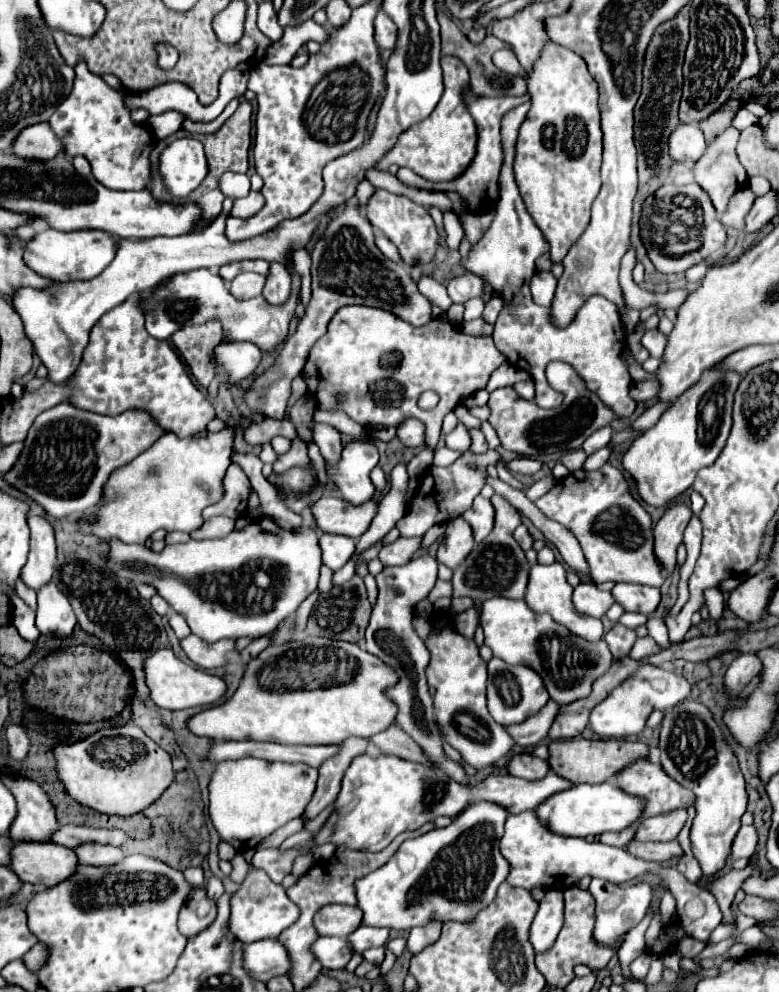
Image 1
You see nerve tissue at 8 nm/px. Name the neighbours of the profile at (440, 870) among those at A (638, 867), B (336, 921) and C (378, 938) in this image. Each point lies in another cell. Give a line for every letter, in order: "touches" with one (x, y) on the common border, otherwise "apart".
A: touches (501, 852)
B: touches (362, 913)
C: touches (377, 926)

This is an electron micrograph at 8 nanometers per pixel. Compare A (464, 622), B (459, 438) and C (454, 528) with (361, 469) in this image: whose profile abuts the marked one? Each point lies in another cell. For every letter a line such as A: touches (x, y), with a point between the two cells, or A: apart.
A: apart
B: apart
C: apart

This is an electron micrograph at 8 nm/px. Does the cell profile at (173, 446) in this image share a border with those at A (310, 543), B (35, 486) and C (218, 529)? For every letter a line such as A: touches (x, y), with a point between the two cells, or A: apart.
A: touches (124, 542)
B: touches (127, 464)
C: touches (198, 528)

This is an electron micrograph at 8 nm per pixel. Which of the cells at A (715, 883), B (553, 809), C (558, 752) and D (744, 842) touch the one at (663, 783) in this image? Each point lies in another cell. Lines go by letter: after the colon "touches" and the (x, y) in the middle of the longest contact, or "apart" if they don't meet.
A: apart
B: touches (633, 794)
C: touches (631, 764)
D: apart

